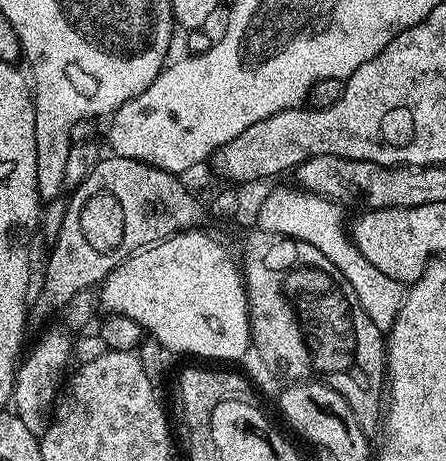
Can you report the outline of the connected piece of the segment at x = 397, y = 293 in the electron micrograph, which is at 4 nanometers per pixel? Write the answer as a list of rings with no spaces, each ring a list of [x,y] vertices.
[[[290,186],[279,187],[264,197],[263,204],[259,207],[258,230],[288,235],[313,245],[313,249],[321,249],[321,253],[325,253],[325,257],[329,257],[329,261],[333,261],[333,265],[337,265],[347,282],[353,285],[361,301],[361,309],[369,313],[369,321],[373,321],[373,325],[377,325],[384,333],[390,331],[405,298],[404,284],[393,281],[393,277],[385,277],[381,269],[373,269],[373,265],[369,265],[369,261],[361,257],[348,228],[347,231],[343,228],[344,208],[340,204],[326,199],[324,195],[315,195],[312,191]]]

